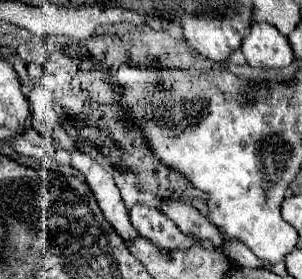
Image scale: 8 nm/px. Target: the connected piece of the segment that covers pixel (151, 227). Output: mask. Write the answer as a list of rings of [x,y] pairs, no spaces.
[[[134,204],[130,208],[130,220],[140,236],[146,236],[154,246],[164,250],[176,250],[176,248],[190,248],[194,246],[194,240],[190,236],[184,236],[178,226],[164,216],[158,208],[150,208],[146,204]]]

